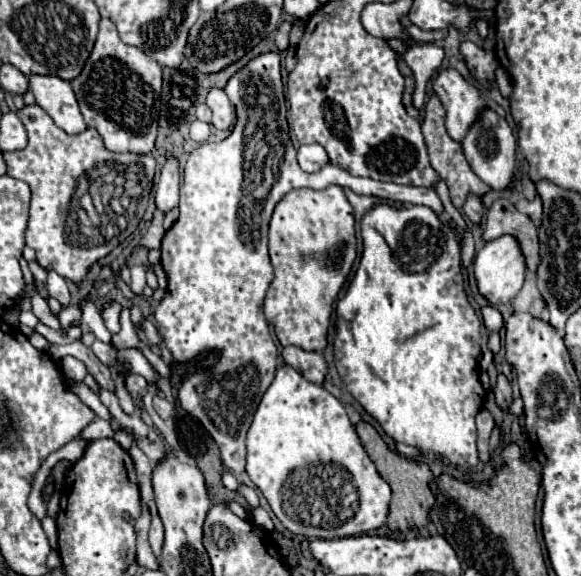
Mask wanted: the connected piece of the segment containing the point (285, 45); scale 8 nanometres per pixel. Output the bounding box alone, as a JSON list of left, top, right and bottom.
[275,23,291,51]

